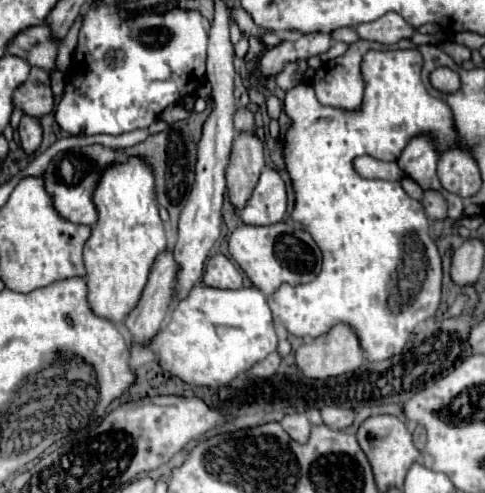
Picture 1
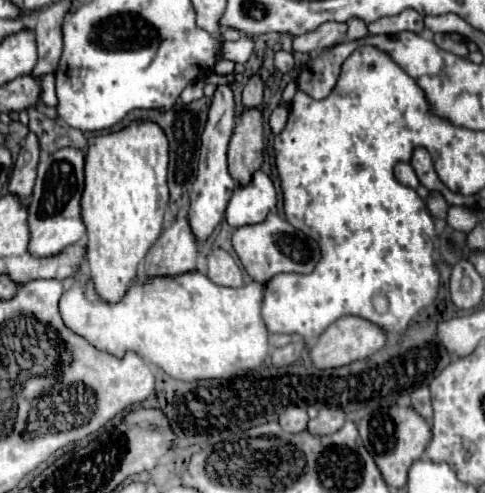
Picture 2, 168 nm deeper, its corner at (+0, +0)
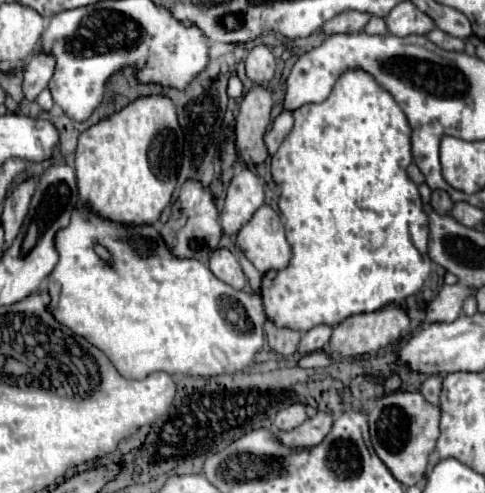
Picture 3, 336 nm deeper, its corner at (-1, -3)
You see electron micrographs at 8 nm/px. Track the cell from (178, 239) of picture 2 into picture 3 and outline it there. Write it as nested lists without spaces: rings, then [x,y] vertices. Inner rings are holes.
[[[194,179],[184,181],[178,199],[170,207],[170,217],[164,223],[164,227],[160,229],[160,233],[174,255],[206,261],[212,255],[212,251],[218,247],[218,241],[222,237],[222,229],[218,223],[216,197],[212,195],[212,191],[206,185],[202,185],[200,181],[194,181]]]

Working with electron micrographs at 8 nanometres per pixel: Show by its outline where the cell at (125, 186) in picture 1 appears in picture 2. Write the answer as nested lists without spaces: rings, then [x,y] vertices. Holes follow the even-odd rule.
[[[133,122],[119,132],[89,140],[81,214],[87,226],[87,258],[95,294],[109,304],[127,294],[145,254],[163,232],[163,214],[169,202],[167,148],[163,130],[153,122]]]

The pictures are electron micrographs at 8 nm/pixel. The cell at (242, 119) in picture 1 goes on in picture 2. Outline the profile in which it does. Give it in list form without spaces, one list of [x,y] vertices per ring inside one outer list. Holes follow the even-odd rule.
[[[251,76],[241,94],[243,108],[259,108],[261,100],[263,100],[263,82],[259,76]]]

